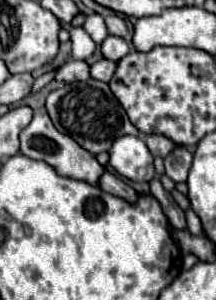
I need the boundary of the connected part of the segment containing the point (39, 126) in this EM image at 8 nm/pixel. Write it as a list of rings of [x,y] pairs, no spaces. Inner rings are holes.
[[[46,112],[34,114],[34,120],[20,132],[20,152],[28,158],[42,160],[42,162],[50,164],[62,176],[68,176],[68,178],[74,178],[74,180],[84,180],[84,182],[94,184],[94,186],[96,186],[100,174],[104,172],[104,166],[100,166],[98,160],[90,152],[86,152],[78,142],[74,142],[66,134],[60,134],[54,128],[54,124],[52,124],[52,120]]]

